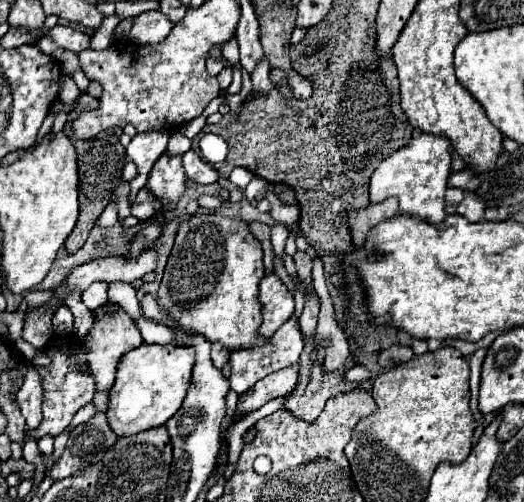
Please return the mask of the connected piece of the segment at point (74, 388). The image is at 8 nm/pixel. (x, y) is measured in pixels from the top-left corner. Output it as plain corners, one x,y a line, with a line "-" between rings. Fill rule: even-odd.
77,339
73,343
63,343
55,345
51,343
45,351
51,359
51,365
47,367
37,367
41,375
41,387
43,387
43,421
41,425
31,431
35,439
43,435
59,435
71,421
71,417
87,403
93,401
95,395
95,379
85,371
87,367
87,345
85,341

